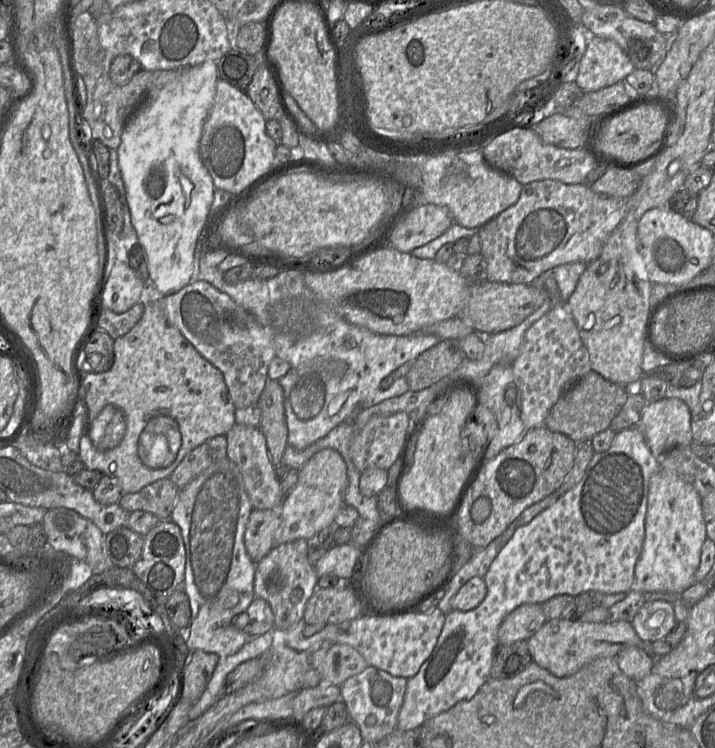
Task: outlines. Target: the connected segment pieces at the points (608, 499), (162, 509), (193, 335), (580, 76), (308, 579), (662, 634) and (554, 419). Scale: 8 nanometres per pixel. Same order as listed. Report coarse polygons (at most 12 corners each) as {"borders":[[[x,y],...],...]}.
{"borders":[[[616,433],[519,527],[407,678],[397,729],[471,699],[523,604],[627,593],[659,458]],[[170,477],[135,493],[118,504],[128,512],[142,510],[169,520],[179,489]],[[206,281],[158,302],[222,372],[235,407],[258,404],[269,331]],[[588,37],[575,83],[584,93],[635,68],[616,42]],[[308,541],[273,548],[255,564],[254,594],[274,627],[302,618],[318,576]],[[647,601],[631,621],[645,643],[677,626],[673,604]],[[591,371],[545,419],[574,442],[610,428],[632,389]]]}

